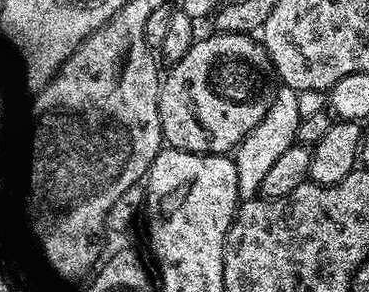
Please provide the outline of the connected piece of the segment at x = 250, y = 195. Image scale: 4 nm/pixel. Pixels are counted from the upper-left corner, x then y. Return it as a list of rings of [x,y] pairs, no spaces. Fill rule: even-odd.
[[[279,88],[274,94],[274,102],[268,115],[233,150],[238,175],[238,196],[242,201],[253,201],[261,194],[264,175],[275,166],[276,159],[280,159],[280,155],[288,151],[288,147],[296,144],[298,125],[304,116],[304,108],[298,102],[298,97],[299,90]]]

